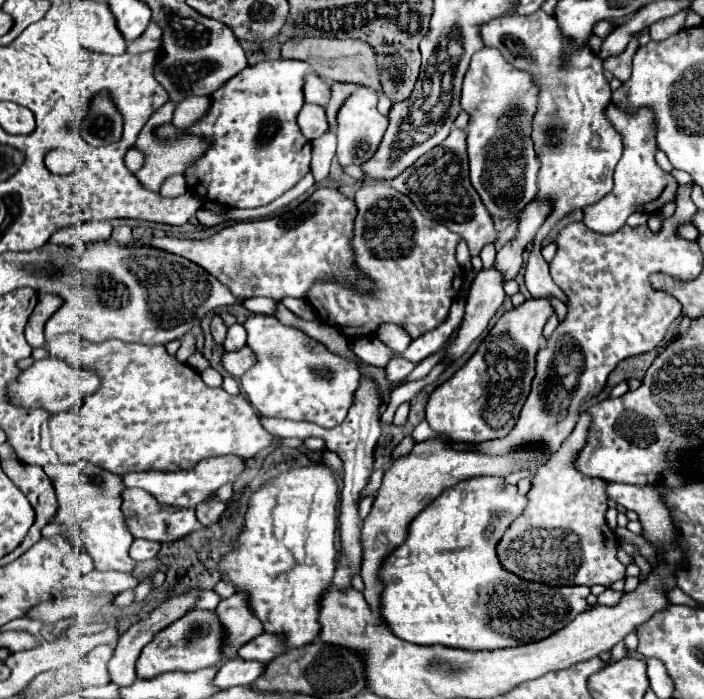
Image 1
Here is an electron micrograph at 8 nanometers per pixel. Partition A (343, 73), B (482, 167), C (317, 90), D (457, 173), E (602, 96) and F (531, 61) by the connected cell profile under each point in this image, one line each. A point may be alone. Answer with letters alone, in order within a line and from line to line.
A
B
C
D
E F

